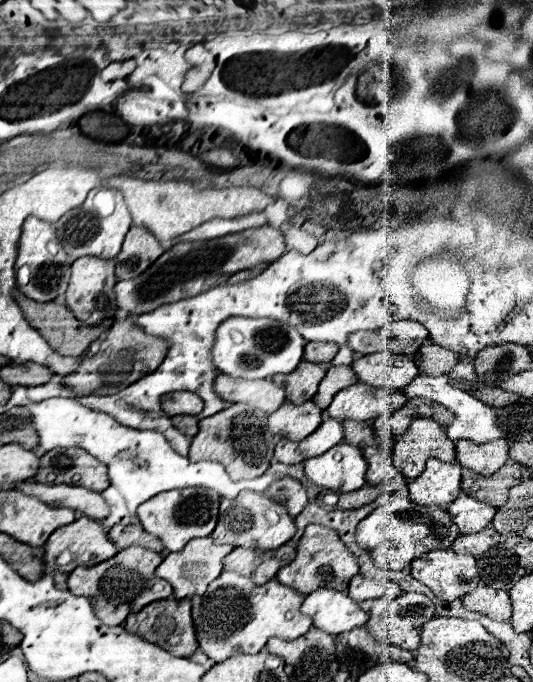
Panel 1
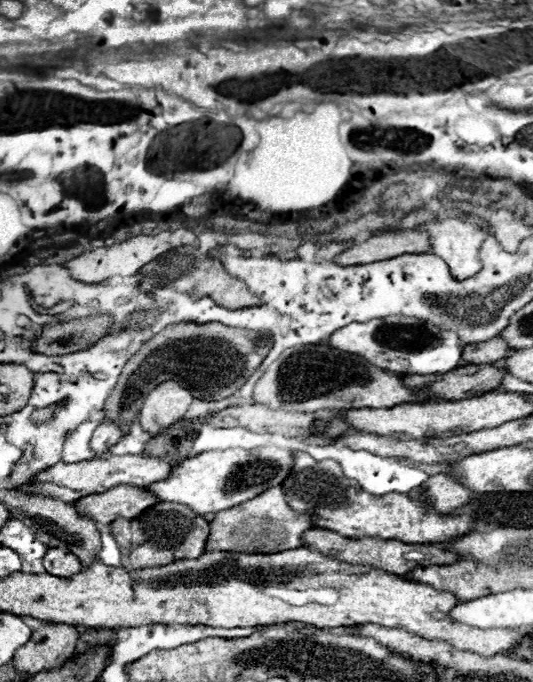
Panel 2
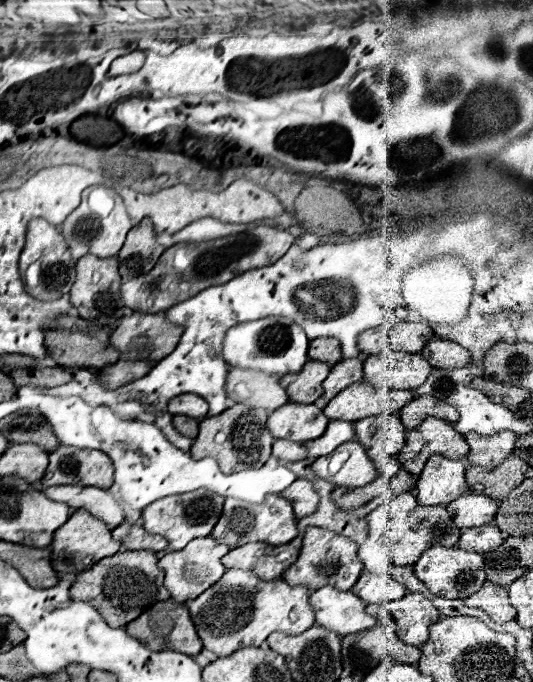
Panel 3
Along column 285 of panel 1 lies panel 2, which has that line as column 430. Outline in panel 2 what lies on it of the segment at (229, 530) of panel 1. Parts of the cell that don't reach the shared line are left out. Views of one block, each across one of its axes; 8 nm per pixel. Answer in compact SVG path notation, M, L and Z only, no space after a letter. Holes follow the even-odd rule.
M296 452L296 466L290 478L284 480L284 494L292 494L294 506L298 510L314 516L318 528L338 532L348 538L382 538L382 540L402 540L406 544L448 544L472 532L476 514L438 514L430 510L422 500L412 500L408 494L386 494L372 496L364 492L358 482L346 478L342 468L334 460L316 462L310 454Z

